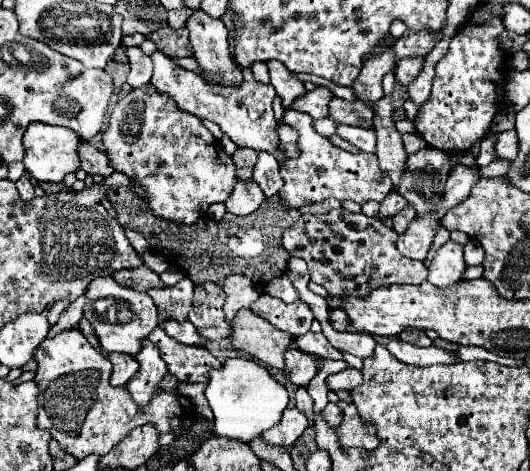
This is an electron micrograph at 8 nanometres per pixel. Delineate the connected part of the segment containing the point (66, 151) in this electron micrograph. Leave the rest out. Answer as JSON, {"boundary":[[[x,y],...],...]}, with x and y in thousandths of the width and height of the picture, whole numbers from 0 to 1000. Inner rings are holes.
{"boundary":[[[62,261],[43,287],[43,312],[47,312],[43,355],[66,384],[96,384],[96,389],[119,384],[126,367],[142,367],[149,359],[149,329],[145,329],[149,304],[153,295],[123,270]]]}

